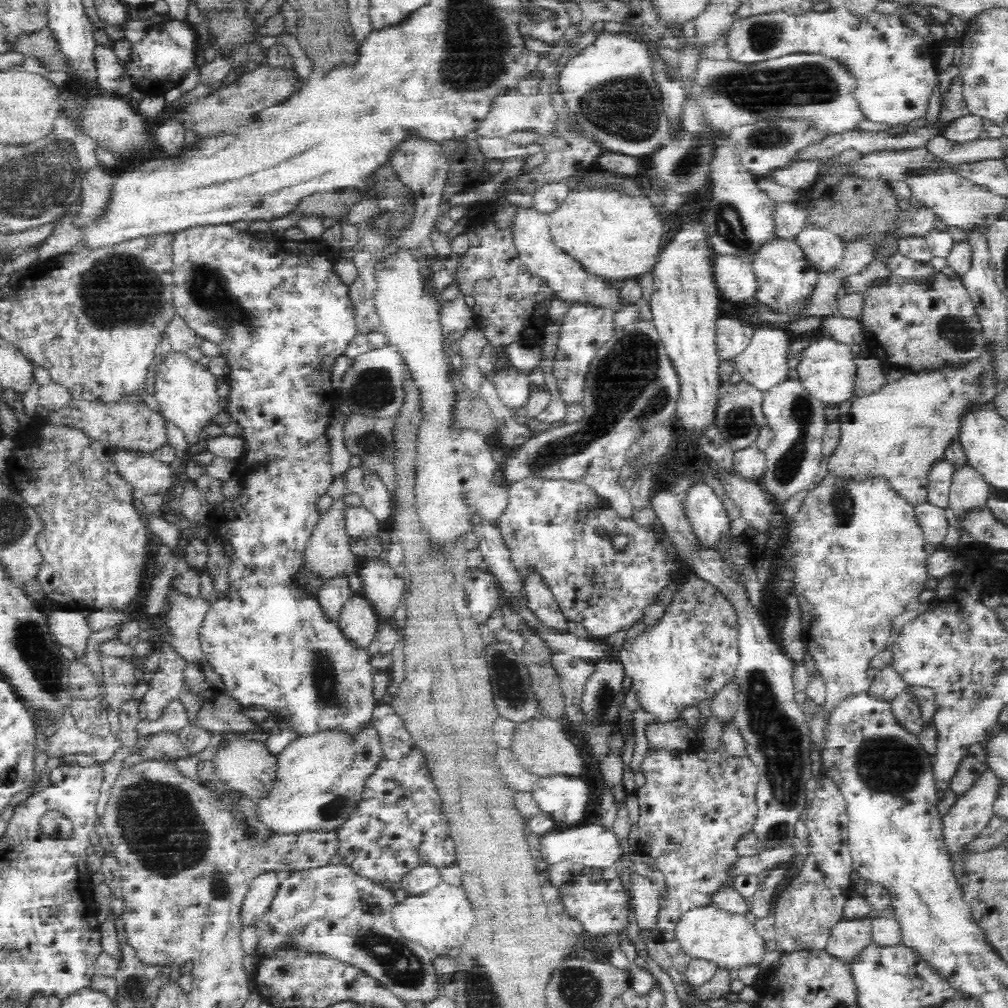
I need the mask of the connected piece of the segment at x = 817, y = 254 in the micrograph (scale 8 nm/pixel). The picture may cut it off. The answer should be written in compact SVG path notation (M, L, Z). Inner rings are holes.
M806 223L802 232L793 240L802 247L808 263L818 273L830 272L842 262L844 241L829 230Z

